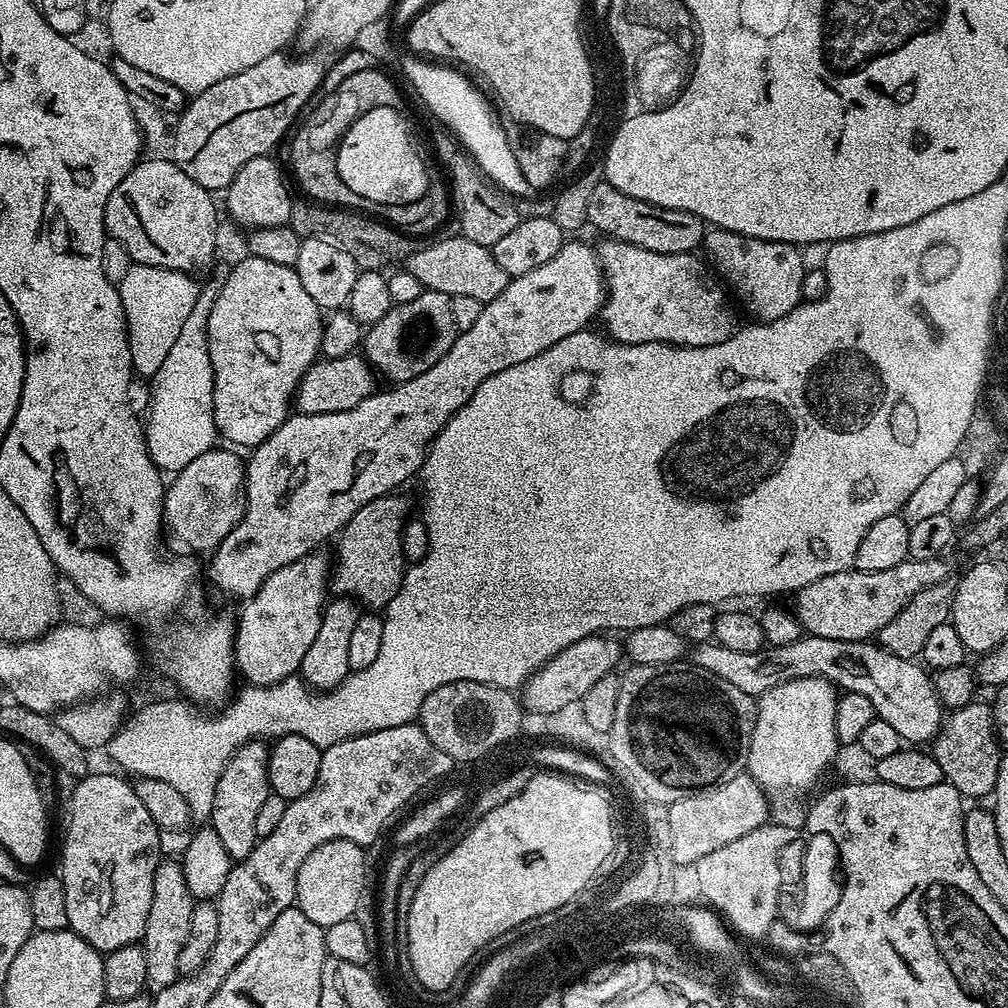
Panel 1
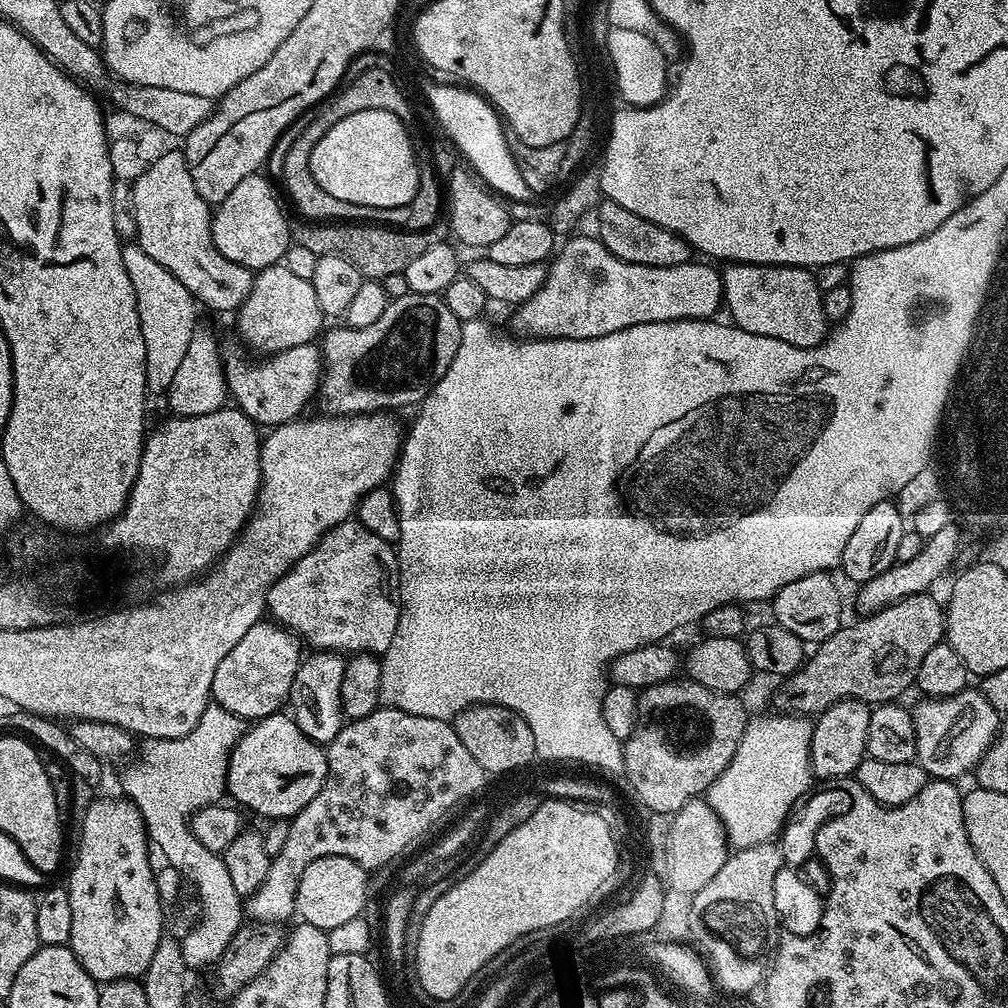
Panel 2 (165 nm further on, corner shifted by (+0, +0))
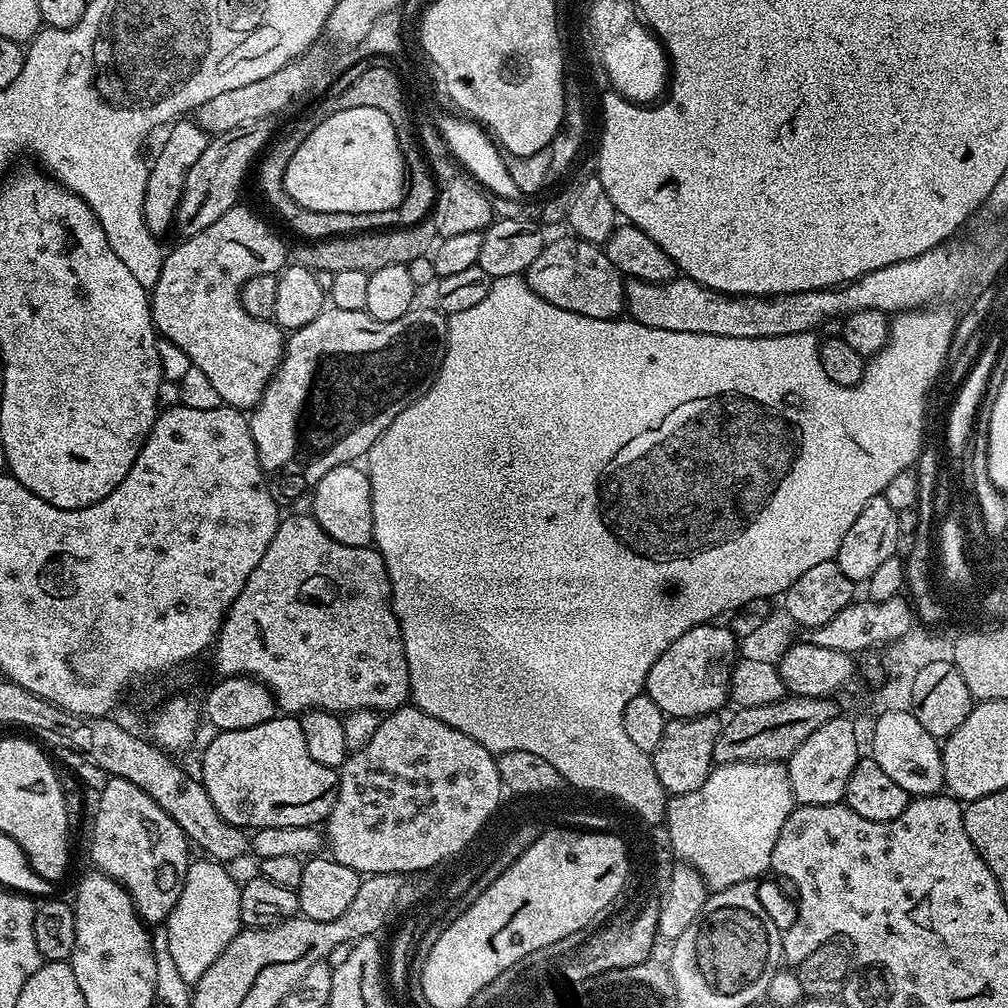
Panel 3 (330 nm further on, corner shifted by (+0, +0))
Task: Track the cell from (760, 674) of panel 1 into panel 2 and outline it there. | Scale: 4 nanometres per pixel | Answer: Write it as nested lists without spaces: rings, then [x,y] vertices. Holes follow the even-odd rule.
[[[976,686],[963,688],[953,696],[924,698],[921,701],[910,712],[916,739],[915,761],[928,771],[929,777],[959,781],[959,776],[964,776],[967,772],[969,775],[975,769],[986,750],[990,750],[995,742],[1002,723],[1001,713],[990,706],[984,693]]]

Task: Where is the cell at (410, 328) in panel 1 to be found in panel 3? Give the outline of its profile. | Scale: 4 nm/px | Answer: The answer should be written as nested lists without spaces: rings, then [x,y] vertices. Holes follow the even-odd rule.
[[[328,306],[318,314],[318,318],[314,318],[314,322],[295,329],[287,337],[280,366],[272,375],[272,381],[266,386],[262,398],[250,412],[252,437],[254,438],[254,446],[258,450],[258,462],[262,466],[264,475],[271,478],[271,487],[281,497],[284,495],[286,499],[292,500],[295,496],[302,495],[303,492],[304,495],[311,493],[314,485],[322,478],[322,474],[334,470],[334,466],[359,461],[359,456],[360,459],[367,457],[368,451],[372,449],[374,442],[378,442],[380,435],[388,429],[390,422],[394,422],[394,418],[398,418],[398,414],[402,414],[402,410],[406,410],[406,406],[410,406],[415,400],[422,398],[422,394],[426,394],[426,390],[430,390],[430,386],[436,380],[444,361],[444,351],[448,345],[448,322],[445,314],[435,307],[420,307],[412,307],[406,314],[402,314],[402,318],[394,318],[394,322],[378,322],[374,318],[370,318],[365,311],[338,310]]]

